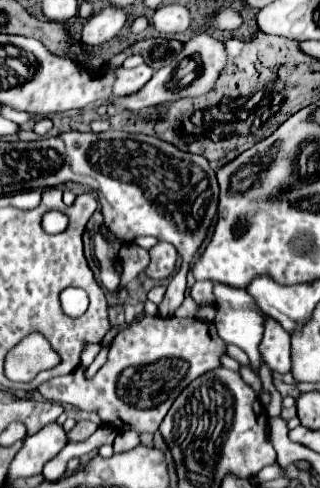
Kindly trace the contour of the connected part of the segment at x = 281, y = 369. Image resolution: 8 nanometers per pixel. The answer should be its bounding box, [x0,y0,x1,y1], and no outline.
[259,341,291,373]

